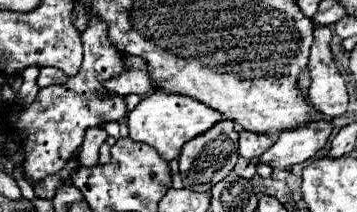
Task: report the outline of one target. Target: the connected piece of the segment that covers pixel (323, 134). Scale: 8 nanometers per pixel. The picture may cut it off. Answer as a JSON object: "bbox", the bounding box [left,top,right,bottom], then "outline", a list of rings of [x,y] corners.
{"bbox":[260,118,332,170],"outline":[[[316,118],[294,130],[284,130],[278,142],[260,156],[260,162],[280,170],[288,170],[294,164],[302,164],[326,146],[332,130],[332,122],[324,118]]]}

